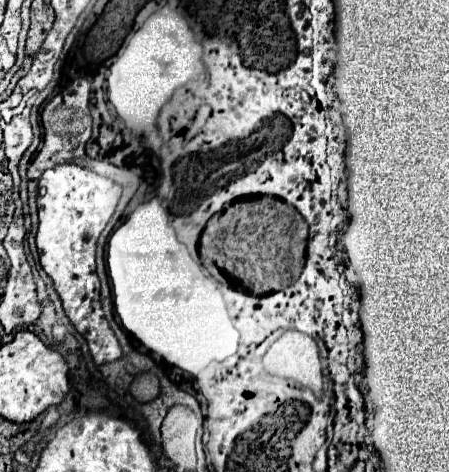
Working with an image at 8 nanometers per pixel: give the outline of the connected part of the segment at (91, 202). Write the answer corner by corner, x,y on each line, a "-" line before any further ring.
73,162
57,164
45,170
39,178
37,248
41,254
41,266
47,276
51,276
53,288
63,302
63,310
69,322
79,334
85,336
97,366
119,360
123,354
113,330
103,316
99,300
101,284
95,272
95,246
99,234
111,220
119,198
121,186
117,182

